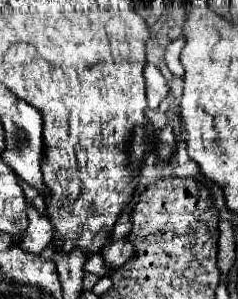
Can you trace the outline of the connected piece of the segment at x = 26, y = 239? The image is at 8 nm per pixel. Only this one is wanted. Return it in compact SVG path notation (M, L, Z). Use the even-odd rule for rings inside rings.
M27 202L27 220L29 220L27 232L23 232L23 240L19 246L25 252L41 254L51 244L51 234L53 234L51 222L37 208L33 208L33 204L29 204L29 202Z

